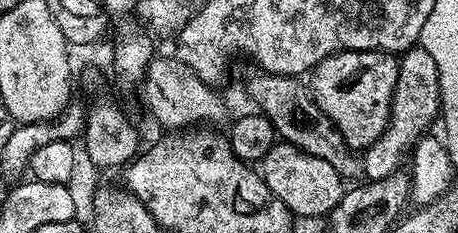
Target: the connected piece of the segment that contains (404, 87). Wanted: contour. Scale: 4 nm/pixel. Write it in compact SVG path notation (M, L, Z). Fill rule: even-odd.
M415 44L398 58L398 79L396 80L396 88L392 92L390 119L381 136L361 155L361 173L371 182L379 182L380 180L384 180L384 176L388 176L392 172L399 170L403 165L402 157L405 154L407 157L413 151L414 143L429 131L426 129L433 122L436 122L441 109L442 89L438 83L436 60L432 60L432 56L428 56L428 52L423 50L421 45Z

